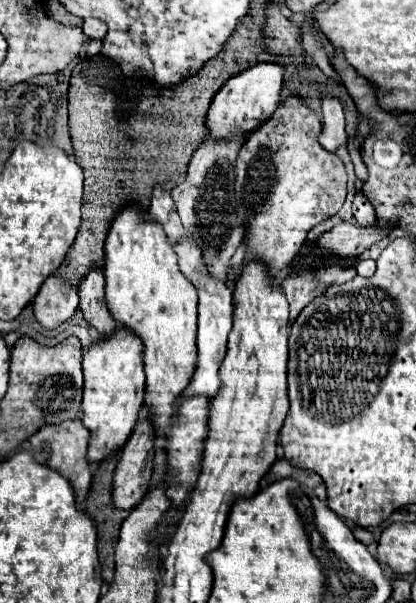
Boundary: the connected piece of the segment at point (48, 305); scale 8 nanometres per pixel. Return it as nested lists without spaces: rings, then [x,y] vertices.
[[[51,275],[33,299],[35,319],[45,329],[57,329],[61,323],[73,317],[79,307],[77,289],[65,283],[61,277]]]

